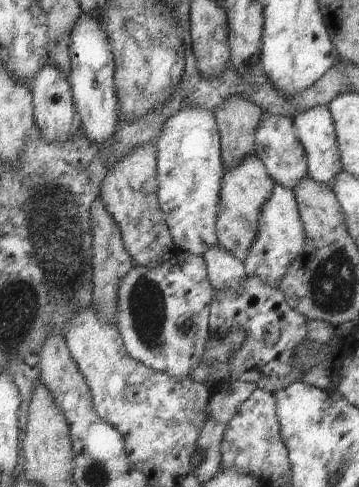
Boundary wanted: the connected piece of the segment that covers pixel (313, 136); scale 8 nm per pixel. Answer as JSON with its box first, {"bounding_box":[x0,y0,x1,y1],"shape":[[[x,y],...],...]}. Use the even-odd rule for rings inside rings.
{"bounding_box":[291,105,341,187],"shape":[[[327,105],[300,111],[291,122],[306,157],[307,175],[317,183],[332,187],[334,175],[341,171],[341,165]]]}

